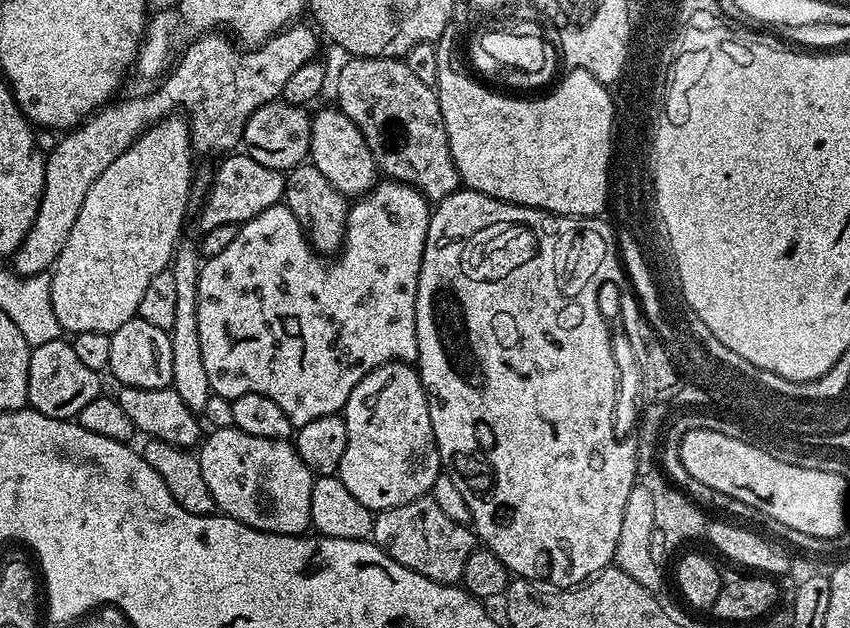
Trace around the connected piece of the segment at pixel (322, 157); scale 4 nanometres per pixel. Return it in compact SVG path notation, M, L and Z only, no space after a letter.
M331 107L320 108L311 117L310 162L315 168L322 170L322 174L326 174L326 178L330 178L333 186L344 193L345 197L356 198L377 183L376 159L372 157L362 130L358 130L358 126L350 122L350 118L345 112L341 112L339 107Z

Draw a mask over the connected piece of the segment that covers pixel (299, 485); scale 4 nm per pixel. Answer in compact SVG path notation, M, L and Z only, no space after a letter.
M235 426L215 429L214 435L216 437L209 444L199 445L198 455L202 466L202 478L206 478L210 494L214 494L216 508L222 510L223 515L232 516L238 522L260 532L273 532L283 536L307 533L312 523L310 498L314 474L304 466L295 447L288 440L254 438L254 434L246 434Z

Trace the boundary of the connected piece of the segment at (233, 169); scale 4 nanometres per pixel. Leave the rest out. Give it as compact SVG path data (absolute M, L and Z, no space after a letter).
M228 154L223 157L220 169L208 188L208 197L204 200L204 209L200 212L201 233L214 230L218 226L235 224L237 226L245 220L253 220L258 214L266 209L281 203L284 198L284 177L283 171L275 168L267 168L247 154Z

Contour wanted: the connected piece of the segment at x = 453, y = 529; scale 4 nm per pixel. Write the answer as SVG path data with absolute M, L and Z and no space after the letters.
M430 498L412 500L386 512L375 513L372 521L372 543L387 552L394 562L422 574L439 584L456 584L464 579L466 558L478 546L478 537L467 524L450 522Z

